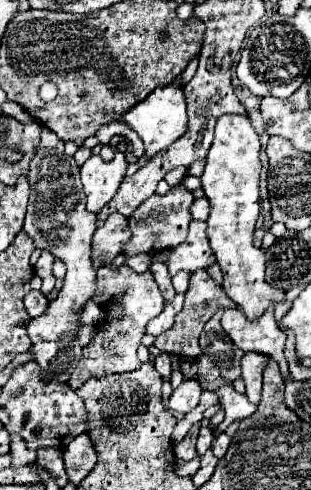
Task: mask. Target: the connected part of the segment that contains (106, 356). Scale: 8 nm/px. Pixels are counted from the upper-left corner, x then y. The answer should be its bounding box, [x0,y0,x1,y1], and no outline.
[67,266,165,390]

